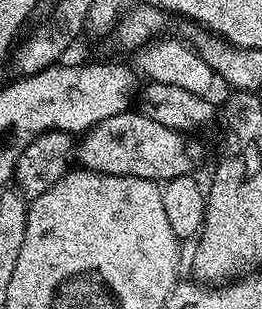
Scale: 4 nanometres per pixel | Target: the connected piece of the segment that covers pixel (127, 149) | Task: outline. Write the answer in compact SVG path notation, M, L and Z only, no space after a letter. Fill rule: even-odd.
M126 111L119 115L111 115L111 119L103 119L103 123L88 129L76 142L75 161L80 168L90 169L93 173L138 177L164 183L176 177L190 176L194 172L193 149L189 146L189 140L186 134L171 127L163 127L163 123L155 123L155 119L147 119L139 111Z

